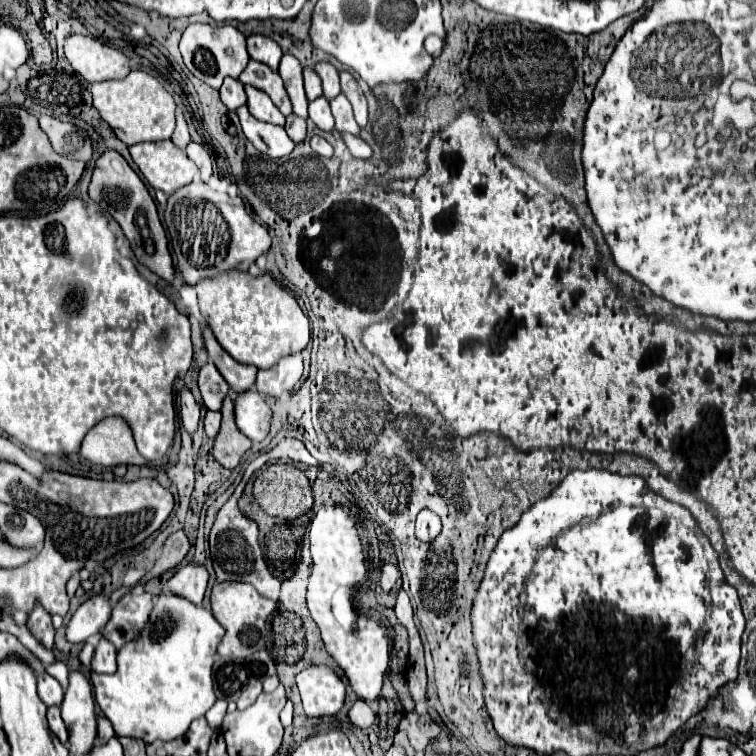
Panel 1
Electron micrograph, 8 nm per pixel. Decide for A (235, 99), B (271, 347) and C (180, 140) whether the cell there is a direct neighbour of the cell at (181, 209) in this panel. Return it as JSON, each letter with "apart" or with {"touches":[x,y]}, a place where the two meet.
{"A":"apart","B":{"touches":[220,273]},"C":"apart"}

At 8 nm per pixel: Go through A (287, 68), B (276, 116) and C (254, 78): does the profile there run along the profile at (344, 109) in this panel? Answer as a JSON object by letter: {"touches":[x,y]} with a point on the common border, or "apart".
{"A":"apart","B":"apart","C":"apart"}

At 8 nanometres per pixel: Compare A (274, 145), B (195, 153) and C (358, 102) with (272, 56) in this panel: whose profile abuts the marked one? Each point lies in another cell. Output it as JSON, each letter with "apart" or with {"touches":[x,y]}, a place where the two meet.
{"A":"apart","B":"apart","C":"apart"}

